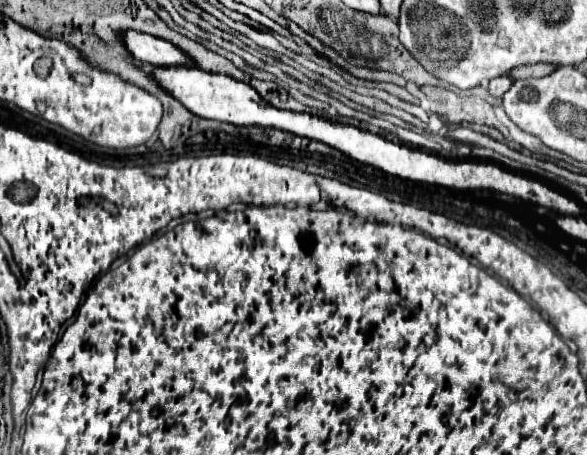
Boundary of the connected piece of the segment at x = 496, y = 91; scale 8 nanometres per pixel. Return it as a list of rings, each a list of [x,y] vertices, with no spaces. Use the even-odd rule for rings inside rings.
[[[497,76],[497,78],[493,78],[491,82],[489,82],[489,94],[491,96],[503,96],[507,90],[509,90],[509,86],[513,84],[513,80],[511,78],[507,78],[507,76]]]

